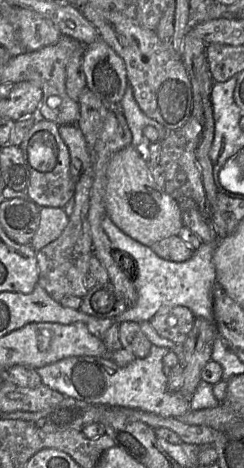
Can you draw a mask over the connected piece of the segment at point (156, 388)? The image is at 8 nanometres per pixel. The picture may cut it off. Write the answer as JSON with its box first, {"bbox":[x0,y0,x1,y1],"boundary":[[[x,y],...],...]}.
{"bbox":[36,345,220,418],"boundary":[[[153,345],[148,356],[140,359],[136,358],[125,366],[119,366],[114,361],[103,357],[74,356],[45,365],[36,369],[36,371],[43,385],[66,397],[94,405],[140,409],[163,417],[174,418],[181,417],[189,410],[194,411],[218,406],[220,402],[214,396],[213,385],[204,380],[200,381],[191,399],[185,398],[181,392],[171,392],[168,390],[168,378],[163,372],[163,357],[170,351],[174,352],[174,349]]]}

